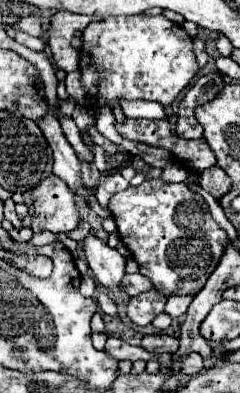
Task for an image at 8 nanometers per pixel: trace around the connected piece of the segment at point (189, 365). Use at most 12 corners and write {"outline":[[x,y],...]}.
{"outline":[[199,353],[183,357],[183,373],[197,375],[205,369]]}

